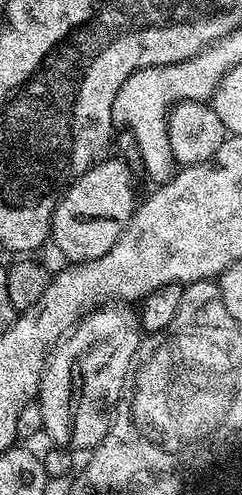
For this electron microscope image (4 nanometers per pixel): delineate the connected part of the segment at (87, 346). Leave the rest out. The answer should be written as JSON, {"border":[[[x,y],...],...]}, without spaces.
{"border":[[[109,304],[84,315],[66,337],[51,351],[44,375],[40,381],[38,403],[44,421],[43,433],[53,438],[57,447],[65,447],[72,452],[91,451],[97,444],[109,437],[108,426],[113,425],[113,414],[120,395],[124,393],[124,383],[128,380],[128,369],[140,347],[142,329],[140,315],[131,305]]]}

